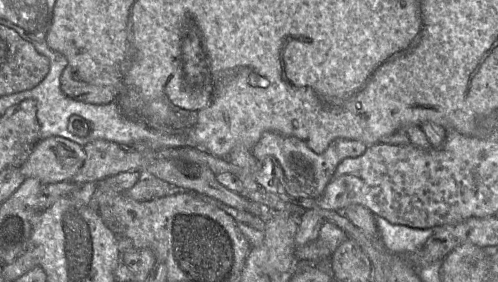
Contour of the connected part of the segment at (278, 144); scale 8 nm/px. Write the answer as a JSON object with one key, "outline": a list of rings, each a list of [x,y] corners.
{"outline":[[[266,131],[262,134],[259,141],[250,149],[252,155],[259,161],[270,159],[275,160],[283,171],[286,180],[286,190],[289,194],[296,197],[319,198],[340,162],[347,158],[356,158],[363,155],[368,145],[357,140],[338,138],[333,140],[326,151],[317,154],[312,151],[304,141],[292,137],[284,136],[273,131]]]}

